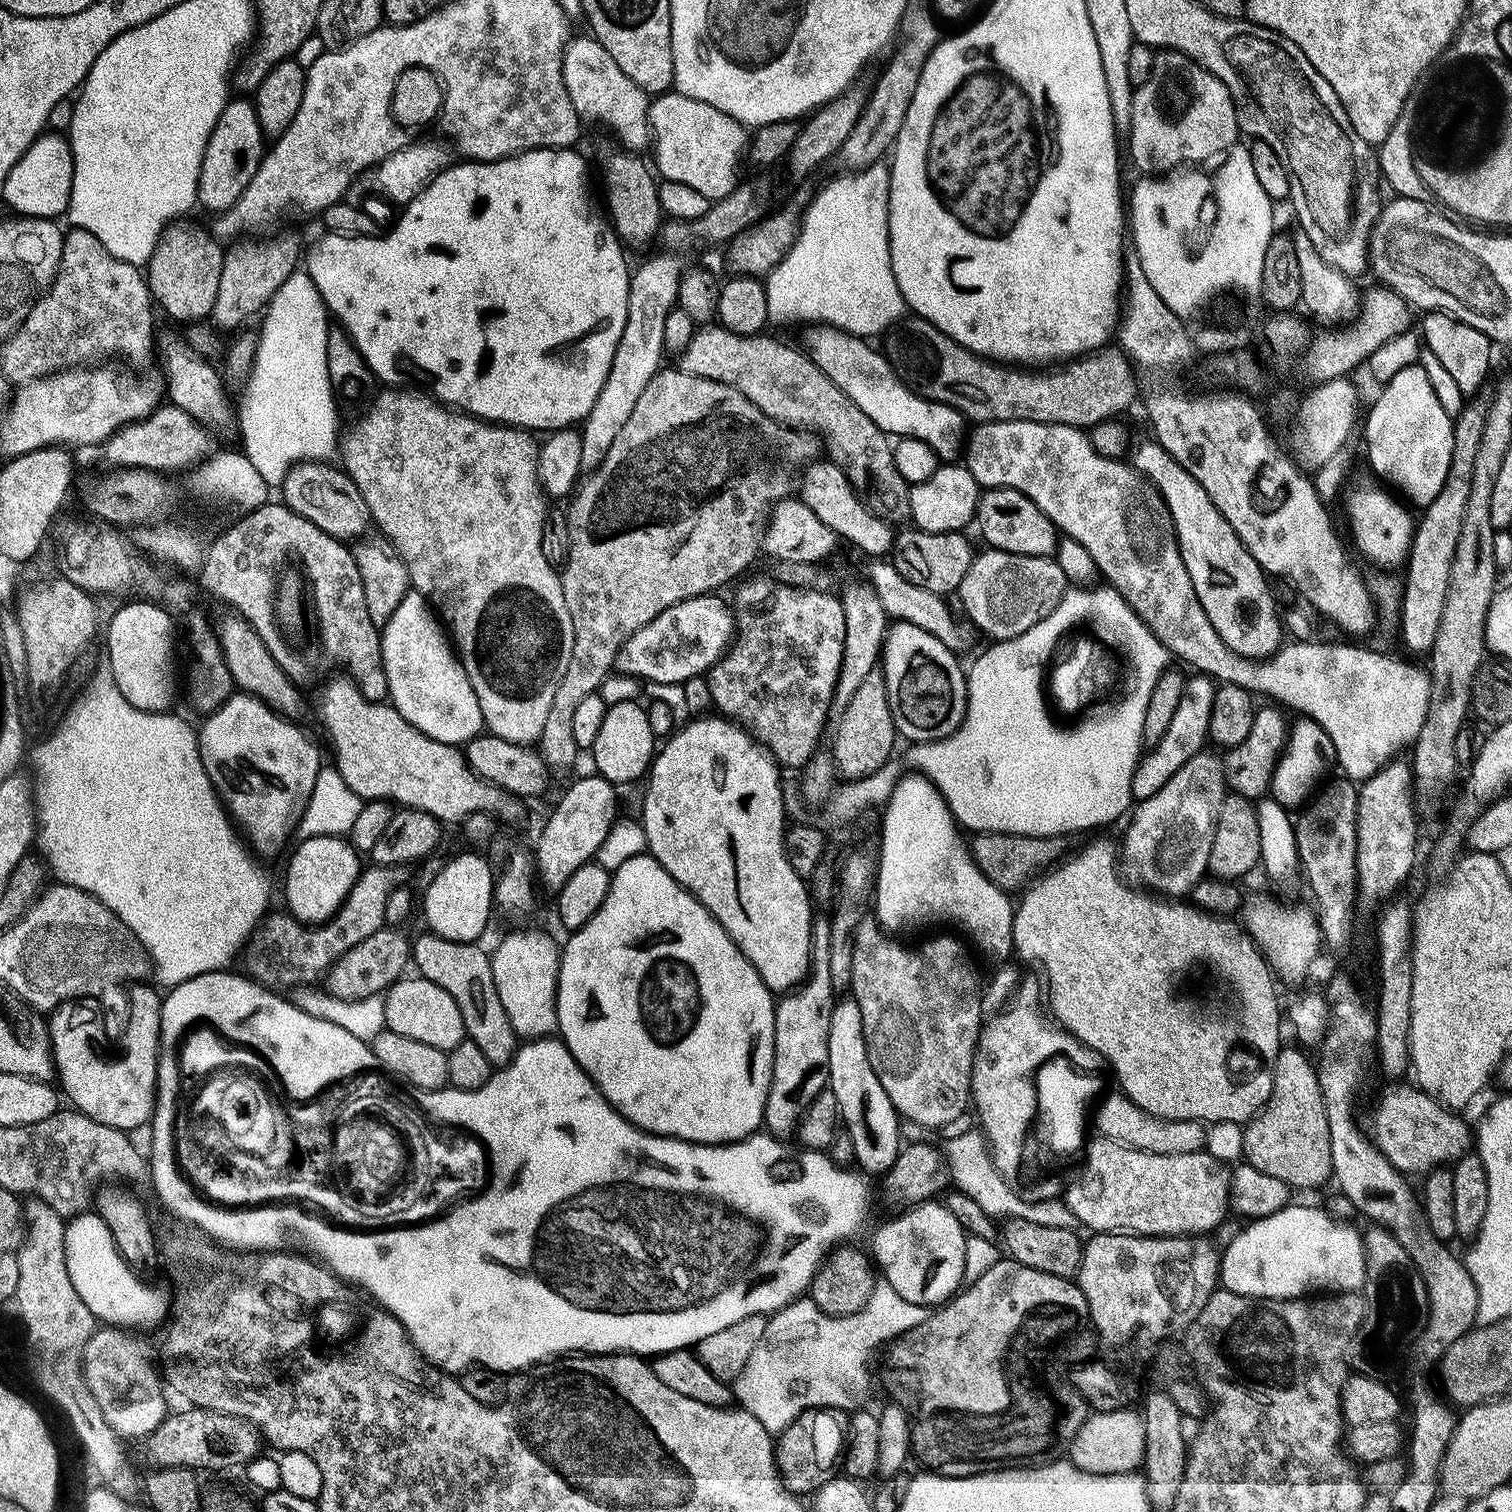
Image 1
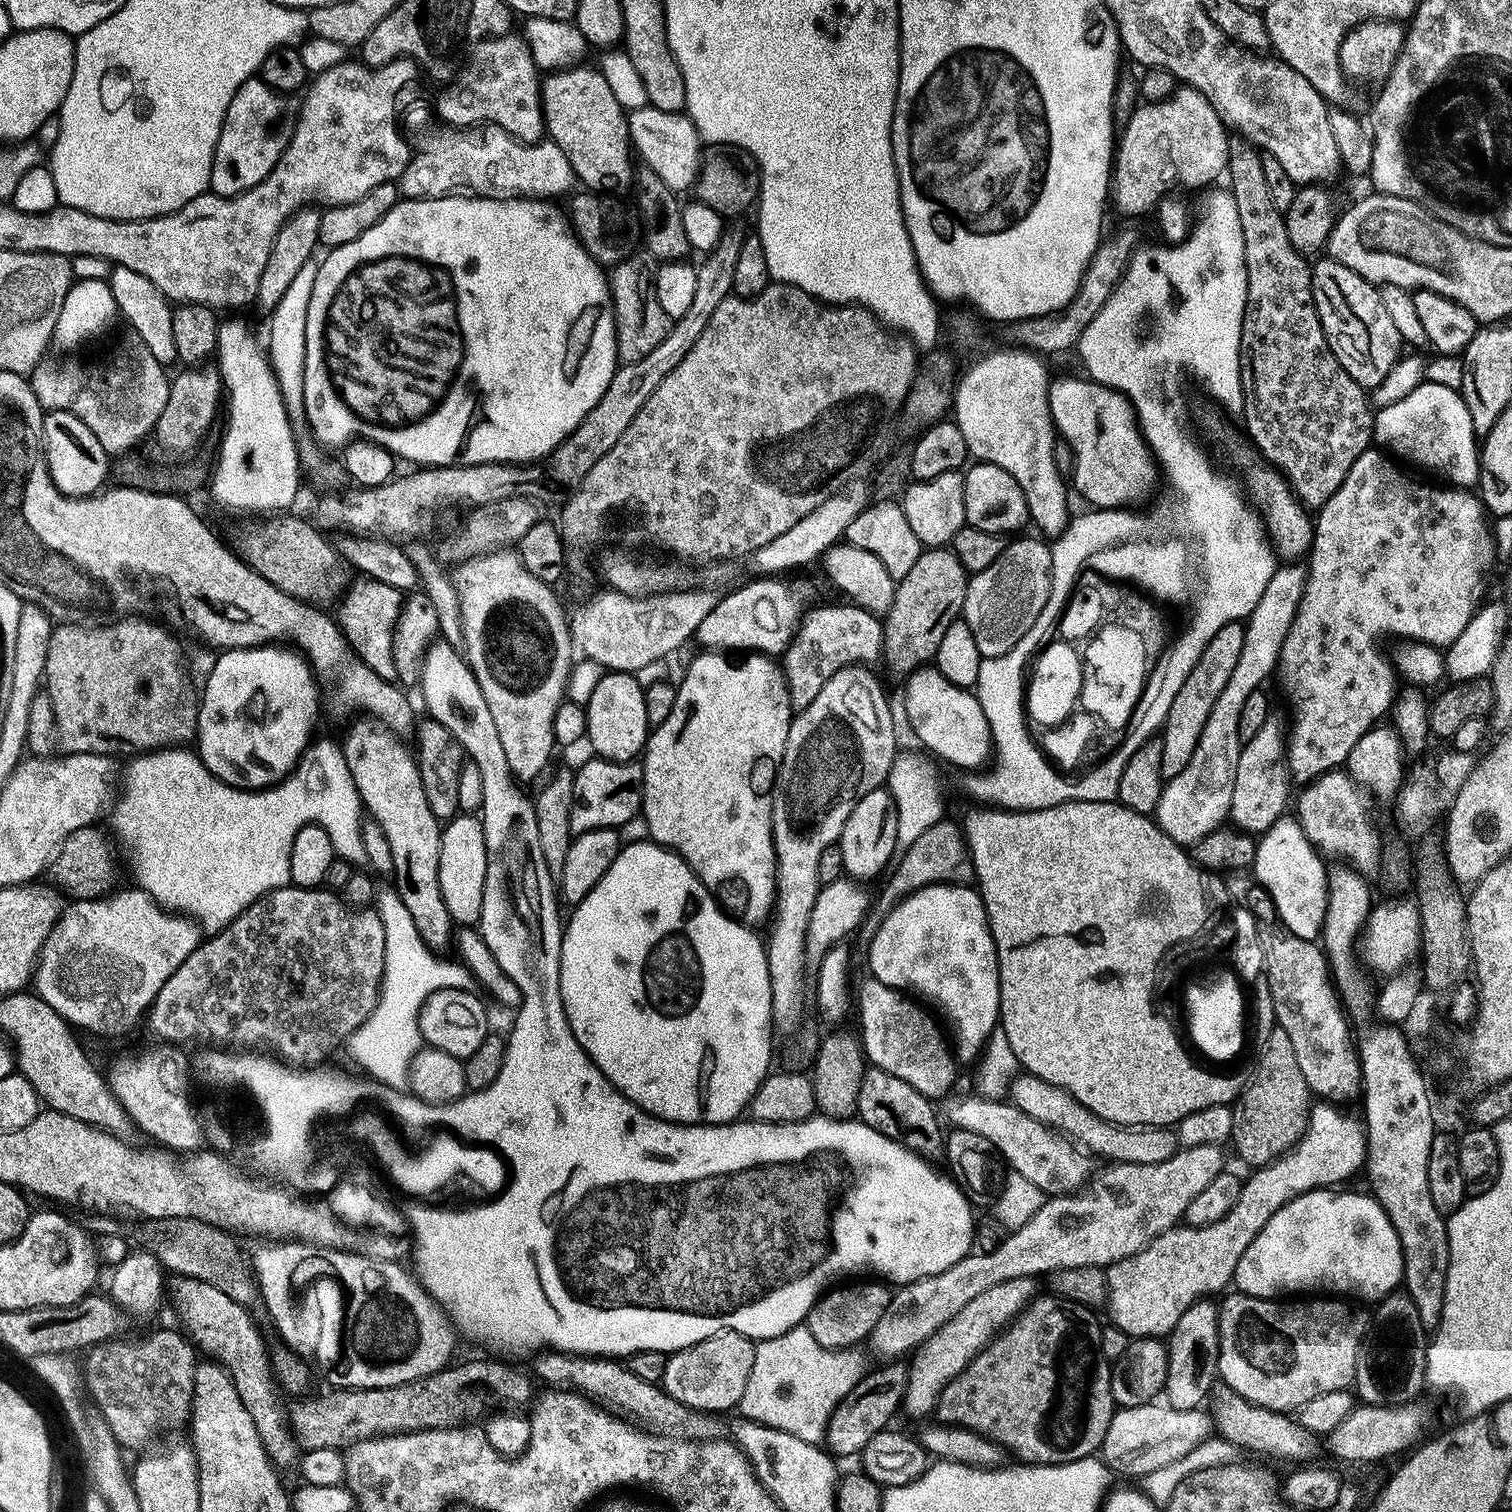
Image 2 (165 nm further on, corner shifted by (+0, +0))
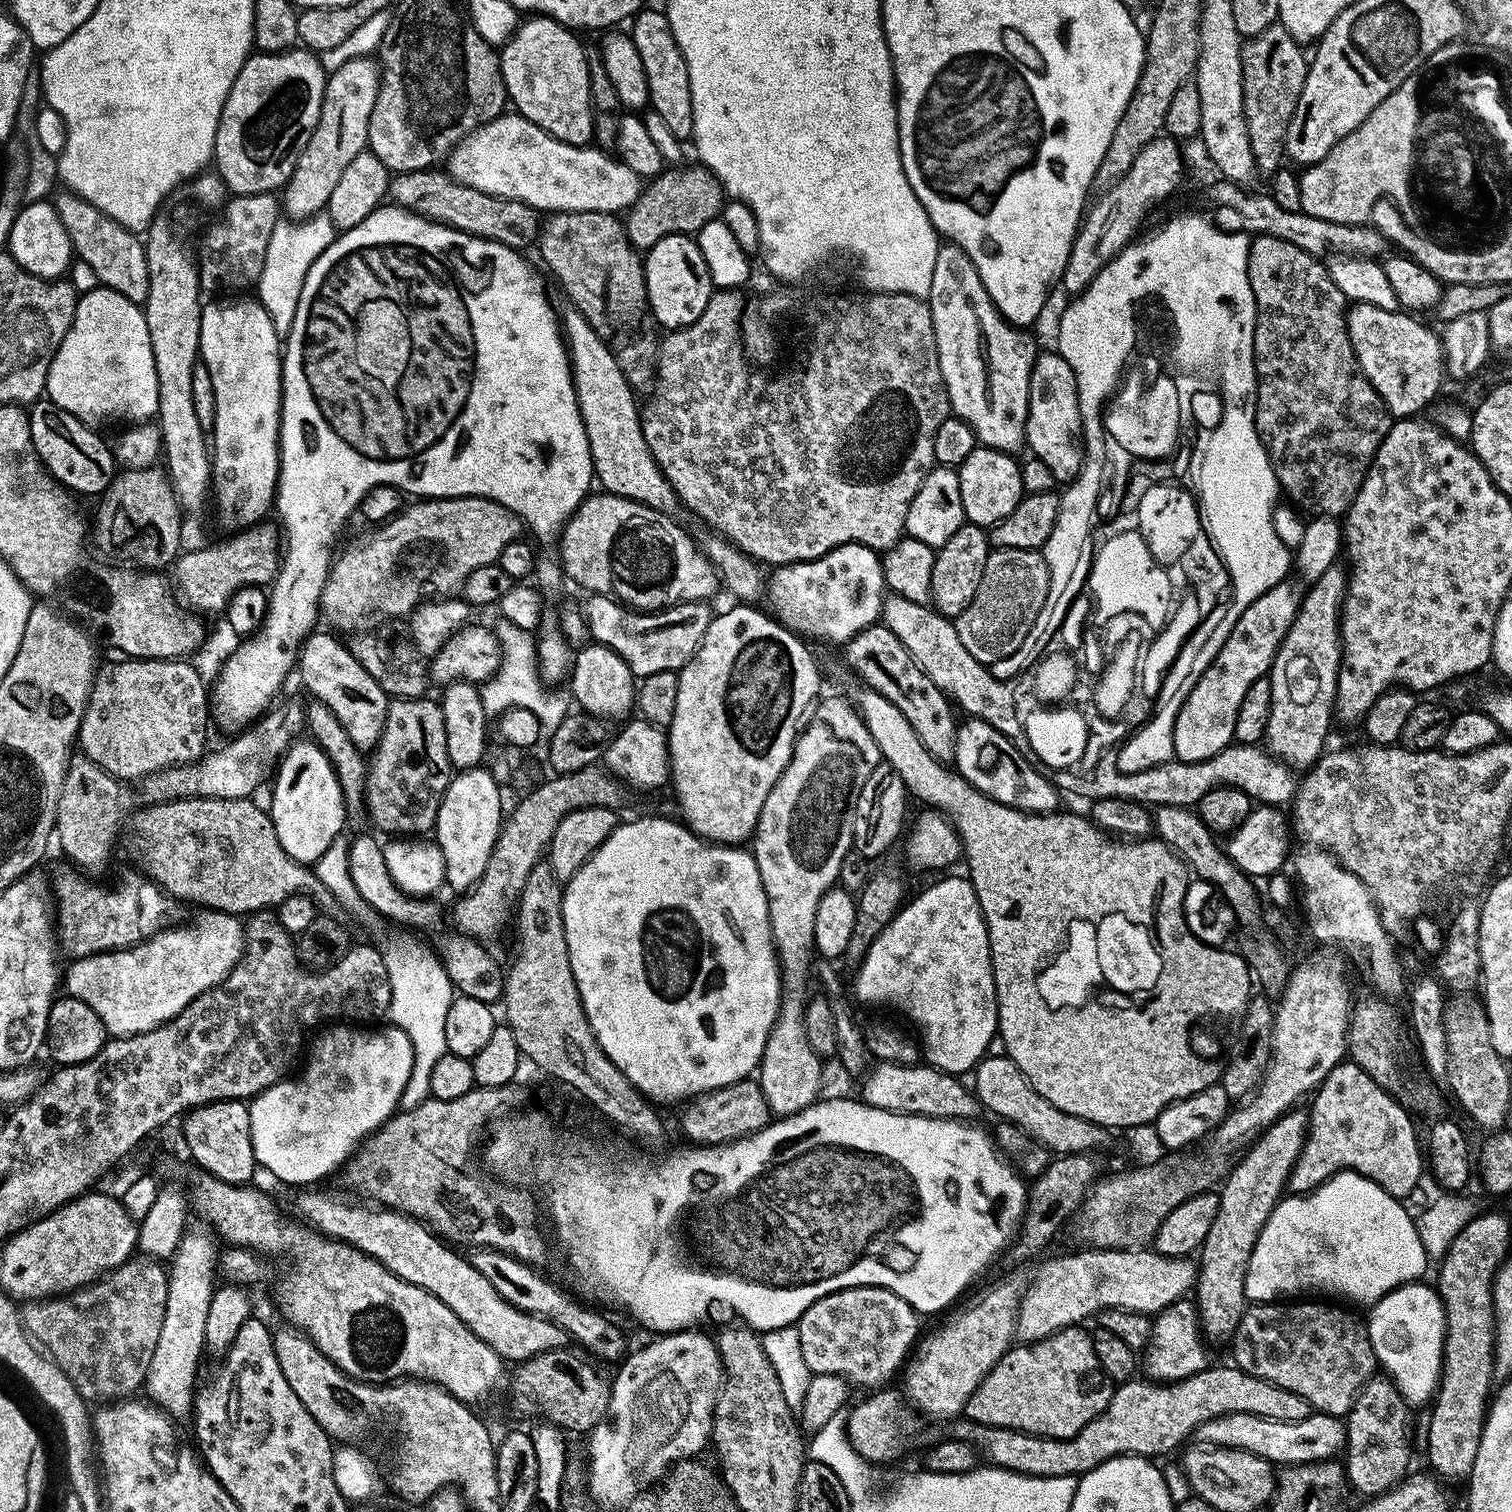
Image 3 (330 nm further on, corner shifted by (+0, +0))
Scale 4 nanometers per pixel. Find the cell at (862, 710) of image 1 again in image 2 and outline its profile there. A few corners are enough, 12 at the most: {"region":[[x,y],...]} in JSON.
{"region":[[921,551],[882,620],[892,664],[931,661],[964,611],[969,573]]}

